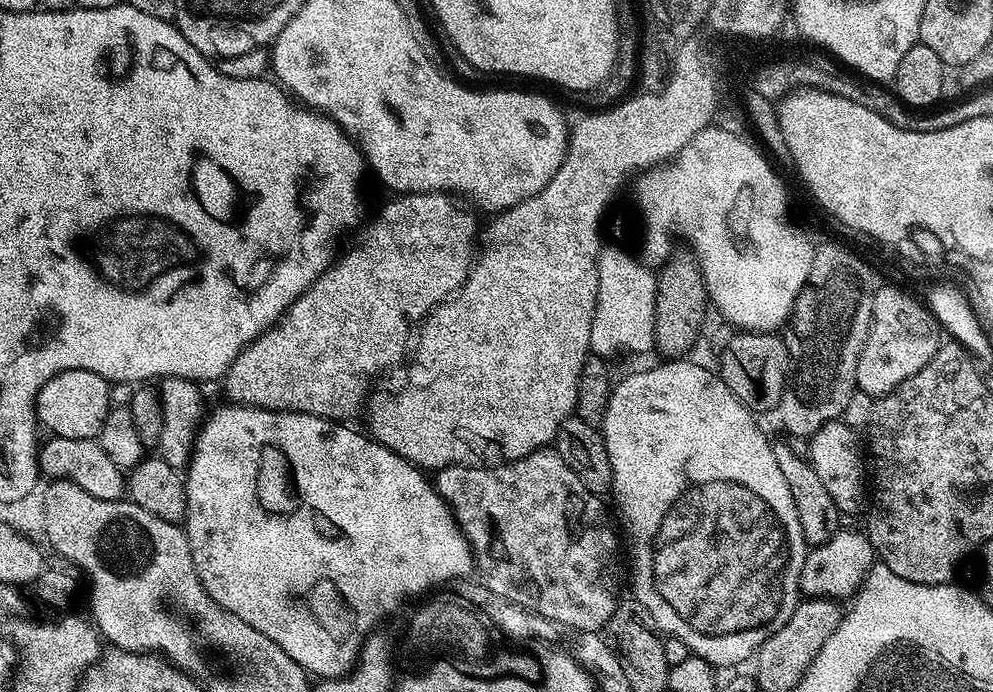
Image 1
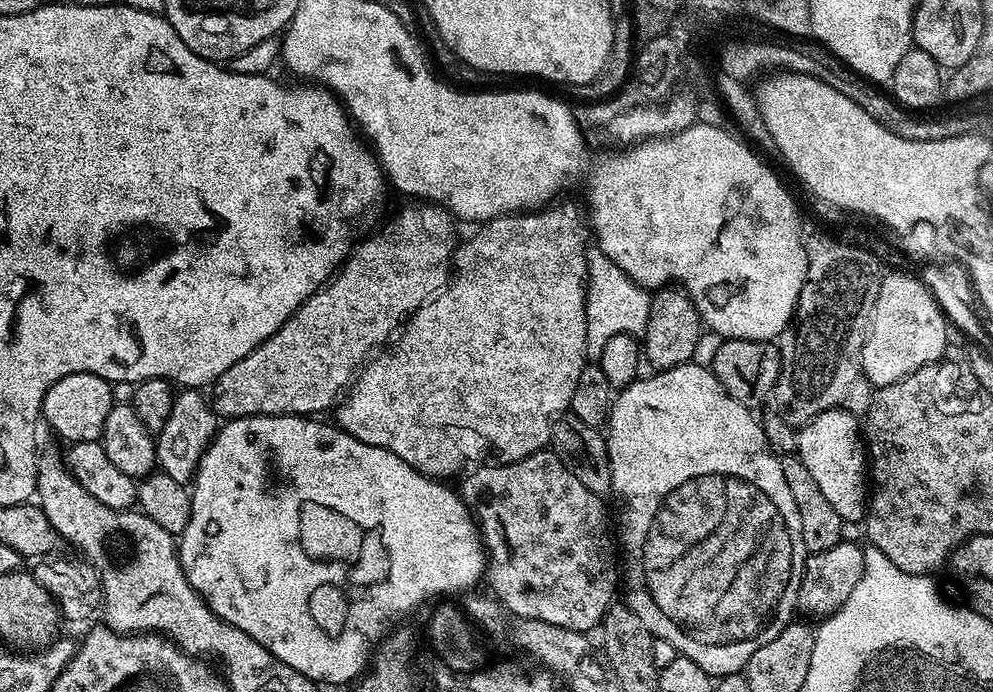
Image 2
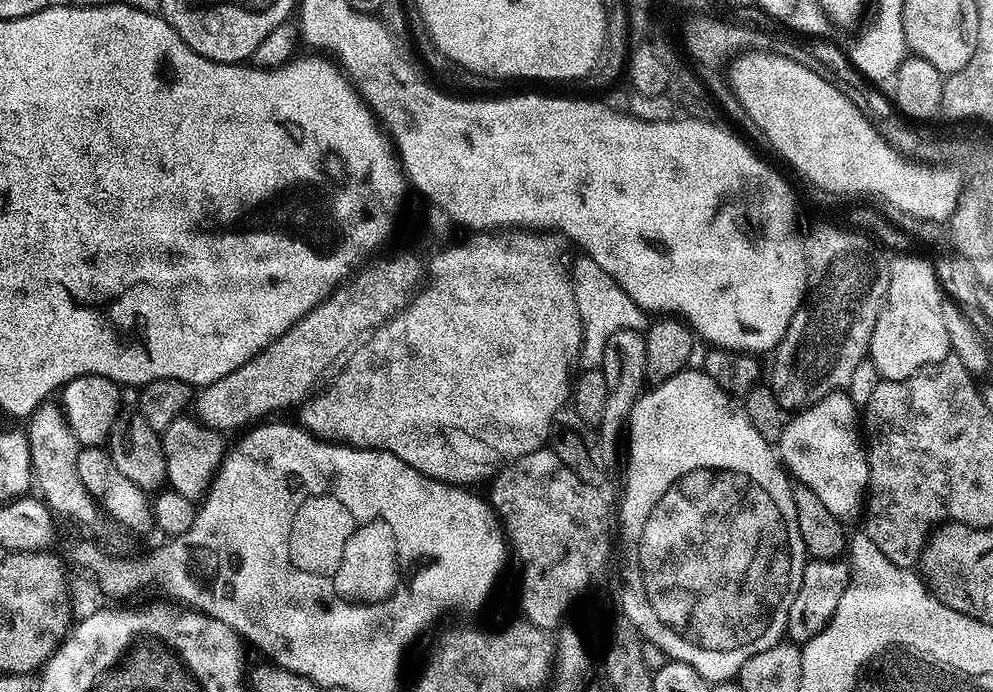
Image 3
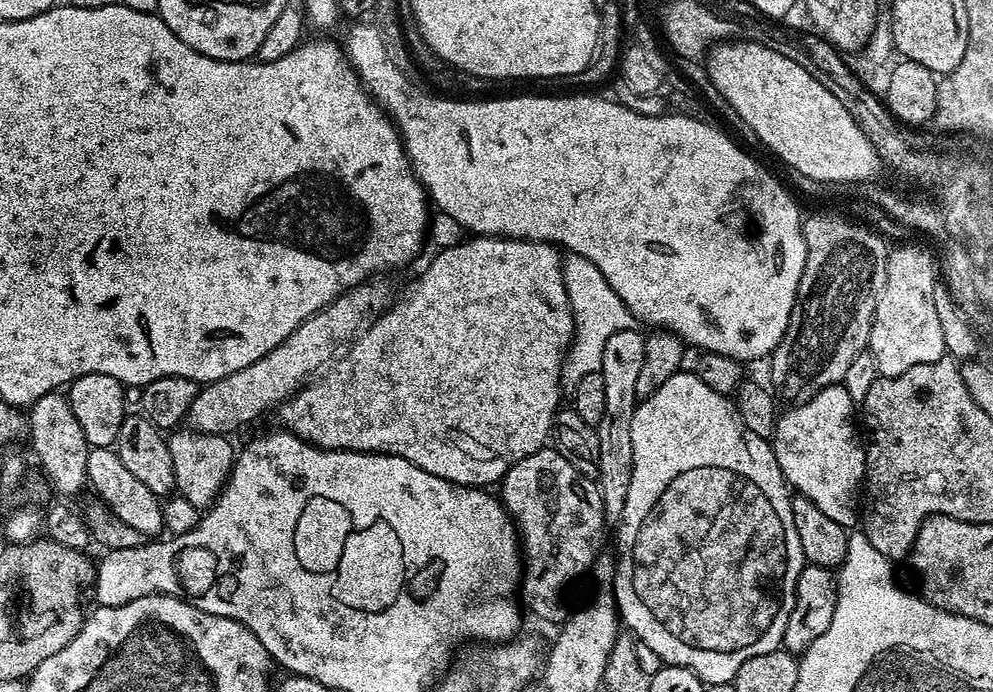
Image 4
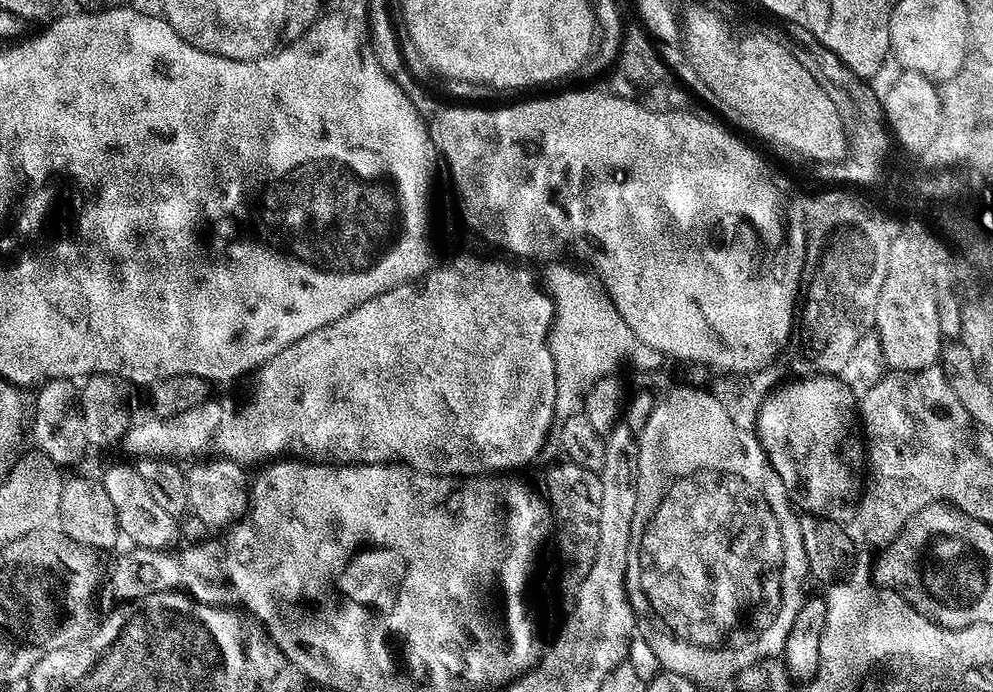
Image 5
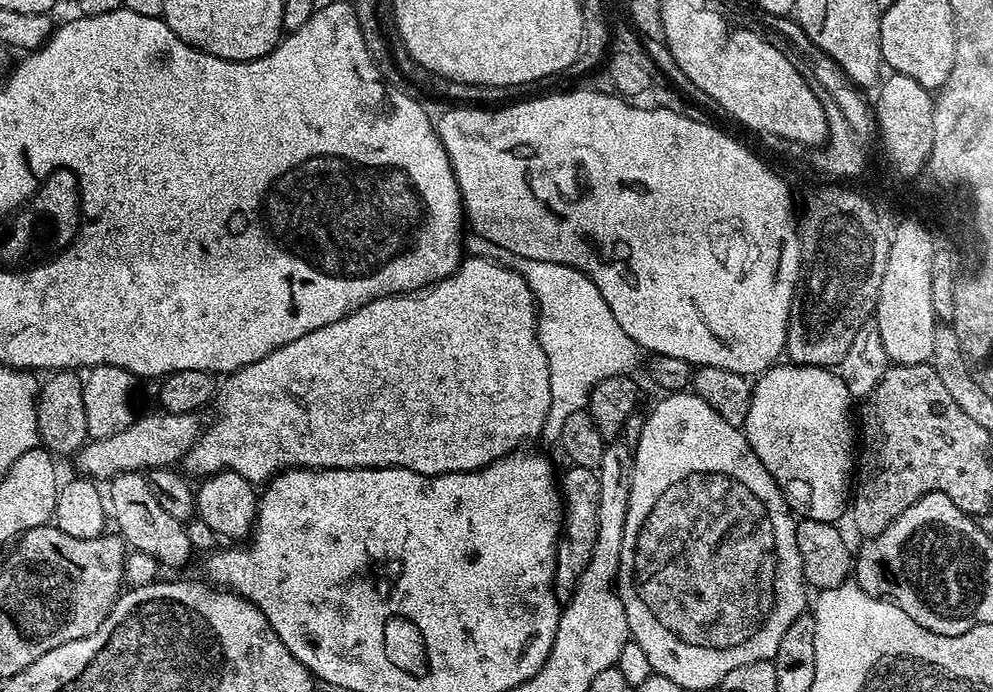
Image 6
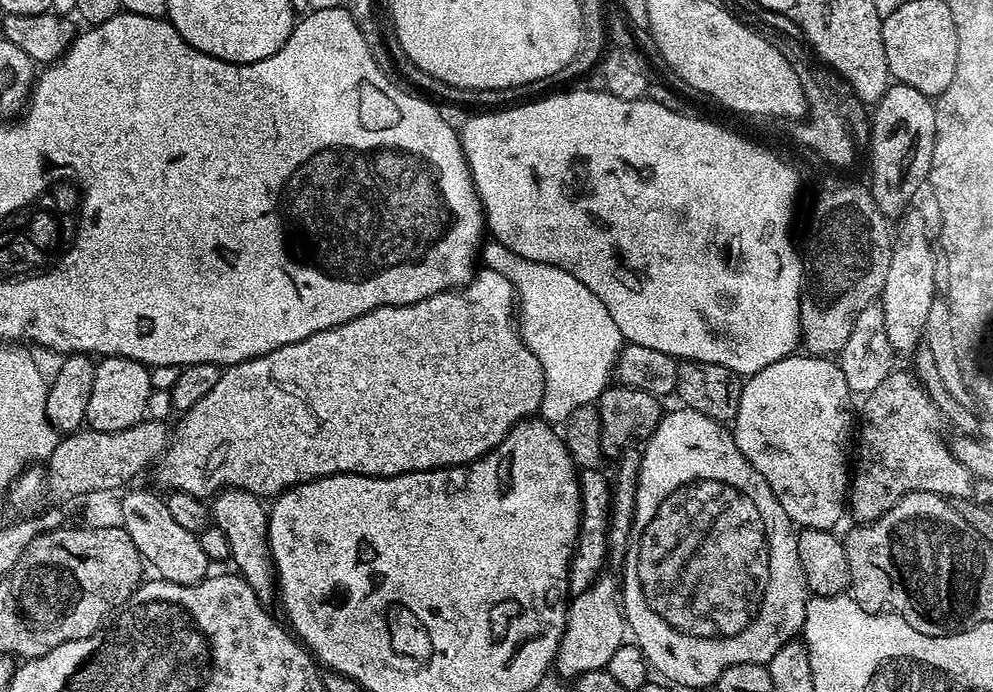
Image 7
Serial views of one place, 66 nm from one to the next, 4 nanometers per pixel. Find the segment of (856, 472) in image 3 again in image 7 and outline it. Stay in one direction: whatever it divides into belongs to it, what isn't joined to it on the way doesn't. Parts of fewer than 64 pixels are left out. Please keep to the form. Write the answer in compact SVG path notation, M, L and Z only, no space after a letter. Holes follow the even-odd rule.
M793 354L743 381L732 437L750 466L766 478L793 525L801 529L832 530L846 516L846 501L850 496L850 460L848 464L848 452L844 447L848 444L848 435L854 432L854 412L848 409L848 399L850 393L840 365L827 356Z

